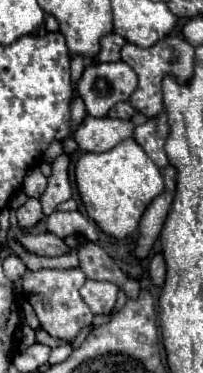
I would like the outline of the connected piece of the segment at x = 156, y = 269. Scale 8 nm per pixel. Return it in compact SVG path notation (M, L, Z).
M154 255L150 261L150 281L156 287L164 285L164 277L166 277L166 265L164 265L164 257L162 255Z

